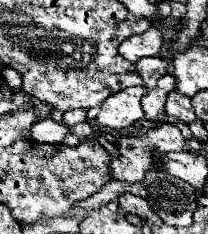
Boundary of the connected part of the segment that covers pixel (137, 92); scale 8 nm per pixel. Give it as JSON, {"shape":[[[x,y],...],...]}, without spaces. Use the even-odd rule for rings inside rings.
{"shape":[[[128,87],[120,93],[110,95],[100,105],[100,113],[94,119],[96,125],[104,129],[114,129],[114,131],[122,131],[130,127],[134,121],[144,117],[144,111],[140,107],[140,99],[144,93],[146,93],[144,87]]]}

